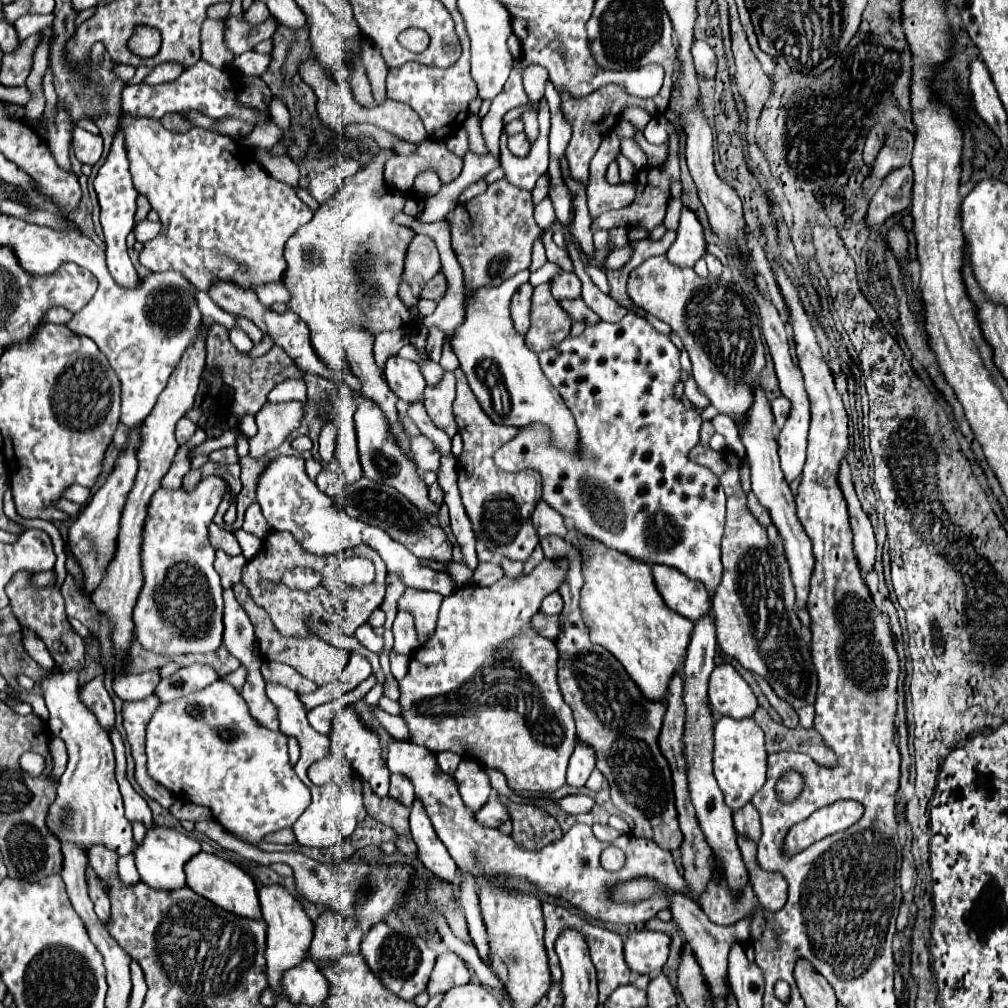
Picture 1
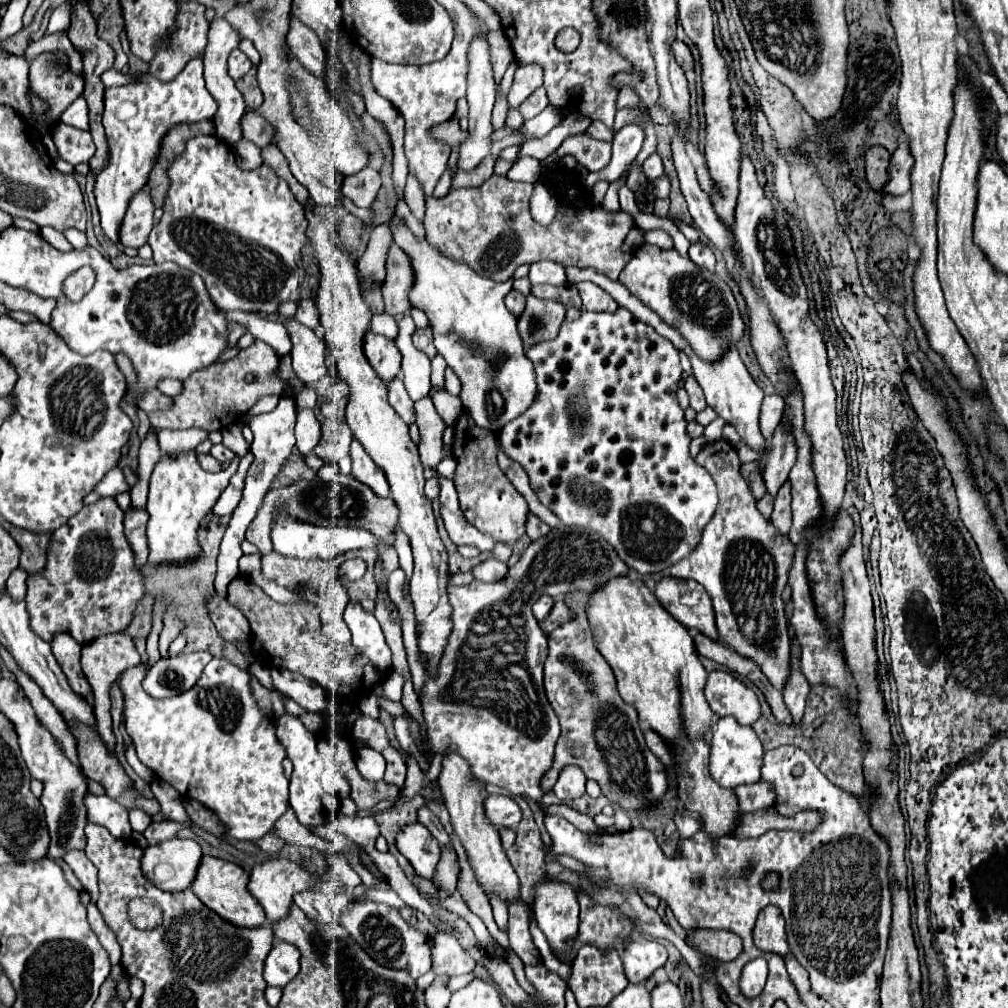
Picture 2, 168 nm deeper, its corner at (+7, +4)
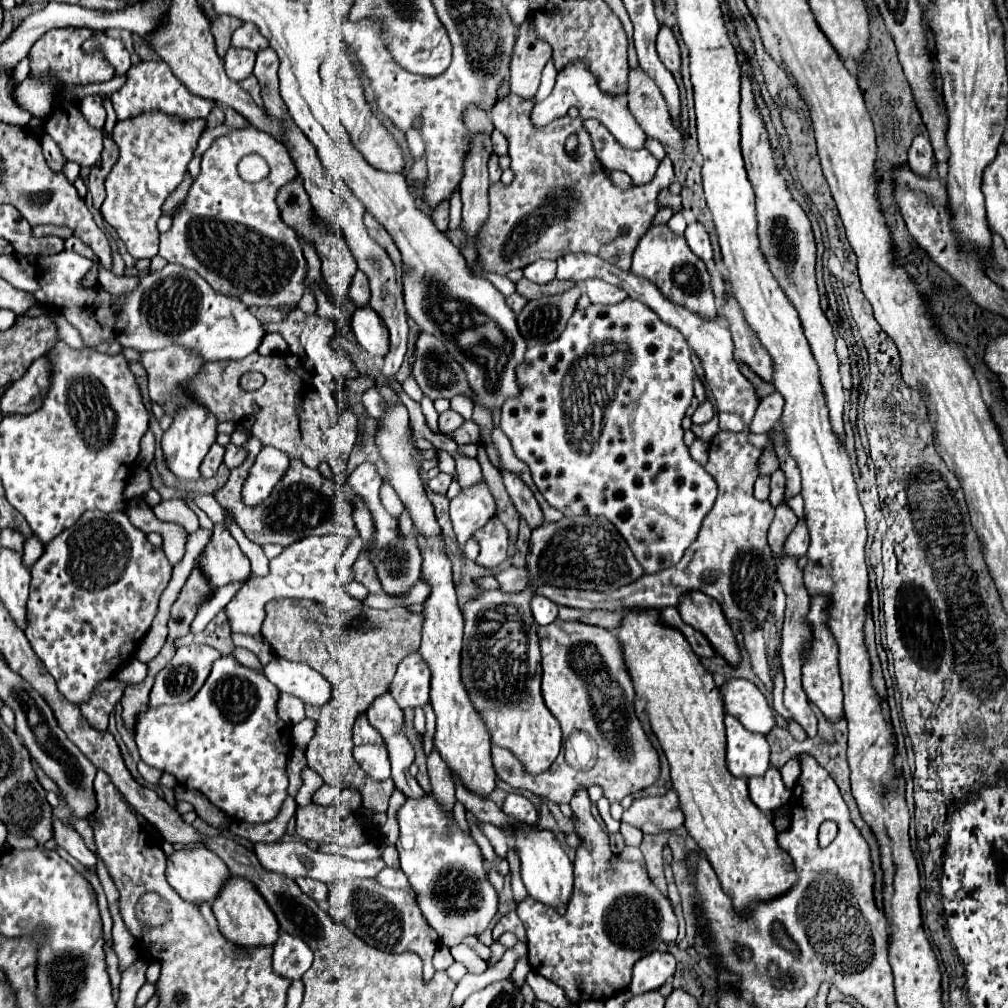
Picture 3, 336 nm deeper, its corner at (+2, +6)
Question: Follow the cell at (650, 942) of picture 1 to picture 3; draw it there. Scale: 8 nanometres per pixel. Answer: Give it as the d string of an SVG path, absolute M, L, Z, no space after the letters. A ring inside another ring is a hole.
M653 951L633 965L633 979L629 991L633 995L659 989L675 973L675 957L669 951Z

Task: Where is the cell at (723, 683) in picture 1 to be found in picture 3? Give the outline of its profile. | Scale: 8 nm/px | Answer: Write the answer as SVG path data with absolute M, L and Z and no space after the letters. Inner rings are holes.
M729 679L721 687L725 713L737 717L747 731L767 735L775 725L773 711L763 693L747 679Z

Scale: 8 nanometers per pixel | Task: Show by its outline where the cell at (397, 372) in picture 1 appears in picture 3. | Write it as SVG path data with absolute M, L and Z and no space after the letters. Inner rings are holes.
M357 309L353 313L351 331L355 341L377 361L383 361L389 353L389 331L381 323L381 317L373 309Z

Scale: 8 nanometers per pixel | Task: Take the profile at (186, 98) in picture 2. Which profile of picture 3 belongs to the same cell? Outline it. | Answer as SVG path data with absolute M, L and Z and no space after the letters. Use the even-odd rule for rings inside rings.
M141 61L133 65L127 71L125 85L119 91L111 93L109 99L115 109L117 121L125 121L125 119L137 117L141 113L151 113L151 111L161 111L169 117L173 115L173 119L179 119L179 121L193 121L193 119L205 119L215 107L215 101L189 93L187 87L171 73L169 65L163 61Z

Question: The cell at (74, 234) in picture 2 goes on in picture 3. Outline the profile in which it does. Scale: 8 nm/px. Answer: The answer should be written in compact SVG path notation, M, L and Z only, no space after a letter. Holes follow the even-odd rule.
M97 261L97 271L99 271L99 283L113 295L121 295L137 285L137 277L115 277L111 271L107 271L99 261Z

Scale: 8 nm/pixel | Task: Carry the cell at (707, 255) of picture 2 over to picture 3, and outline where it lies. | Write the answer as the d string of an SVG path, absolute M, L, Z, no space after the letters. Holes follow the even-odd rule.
M693 223L693 225L687 225L685 229L685 239L691 247L691 251L703 259L705 263L707 261L713 261L713 245L711 245L711 237L709 233L705 231L705 227L701 223Z

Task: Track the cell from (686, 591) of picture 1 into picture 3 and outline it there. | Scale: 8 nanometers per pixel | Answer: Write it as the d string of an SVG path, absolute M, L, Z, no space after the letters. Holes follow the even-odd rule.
M689 591L681 595L677 609L687 625L711 639L713 649L721 657L725 657L731 665L739 663L739 647L735 635L721 611L721 605L713 597L705 595L703 591Z

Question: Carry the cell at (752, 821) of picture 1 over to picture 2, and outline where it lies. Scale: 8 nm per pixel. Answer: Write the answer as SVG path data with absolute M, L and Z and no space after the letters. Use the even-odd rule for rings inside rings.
M760 779L752 785L738 785L736 795L740 801L742 813L752 813L756 809L768 809L774 805L774 799L776 799L774 789L764 779Z

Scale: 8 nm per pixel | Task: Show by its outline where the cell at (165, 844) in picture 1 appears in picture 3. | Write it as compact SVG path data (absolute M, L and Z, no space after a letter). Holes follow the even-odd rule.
M187 847L187 849L179 849L173 851L167 857L167 881L175 887L175 891L191 903L203 903L203 901L213 901L219 893L219 889L223 887L225 879L229 877L229 869L227 865L219 859L217 853L209 851L207 847Z

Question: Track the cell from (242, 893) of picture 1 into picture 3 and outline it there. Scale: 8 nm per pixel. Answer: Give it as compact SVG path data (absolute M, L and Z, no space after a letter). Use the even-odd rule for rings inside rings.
M229 875L229 879L225 879L225 885L221 887L219 895L215 897L213 905L211 905L217 923L221 927L221 933L231 941L237 943L241 947L257 947L257 945L273 945L279 937L279 923L273 915L273 911L267 907L265 899L261 895L257 895L257 889L251 881L237 877L237 875Z

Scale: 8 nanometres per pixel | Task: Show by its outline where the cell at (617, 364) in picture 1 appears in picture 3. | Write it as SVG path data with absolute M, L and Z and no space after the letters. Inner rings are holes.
M627 297L617 305L589 305L583 311L577 309L559 339L555 339L553 343L529 347L525 353L525 363L521 365L521 369L517 369L517 379L523 391L517 399L509 399L509 403L505 403L505 407L501 409L501 429L509 437L515 455L529 465L533 481L547 499L547 503L559 509L565 517L593 515L609 519L625 537L645 573L663 571L683 557L687 547L697 539L701 523L717 499L717 483L697 461L693 461L689 447L683 441L685 431L681 427L681 419L685 417L685 411L693 399L693 375L695 371L691 351L685 343L685 337L673 331L673 327L665 327L665 323L661 323L661 319L647 305Z

